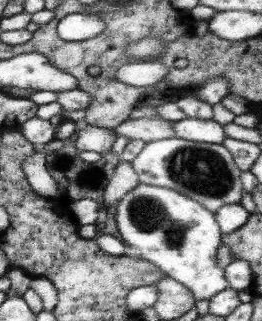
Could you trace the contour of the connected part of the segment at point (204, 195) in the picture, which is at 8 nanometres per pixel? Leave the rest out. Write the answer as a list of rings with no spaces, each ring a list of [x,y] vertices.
[[[176,136],[164,138],[145,143],[131,163],[140,183],[169,188],[190,196],[210,212],[215,213],[226,204],[238,204],[242,199],[242,171],[222,144],[192,142]]]

